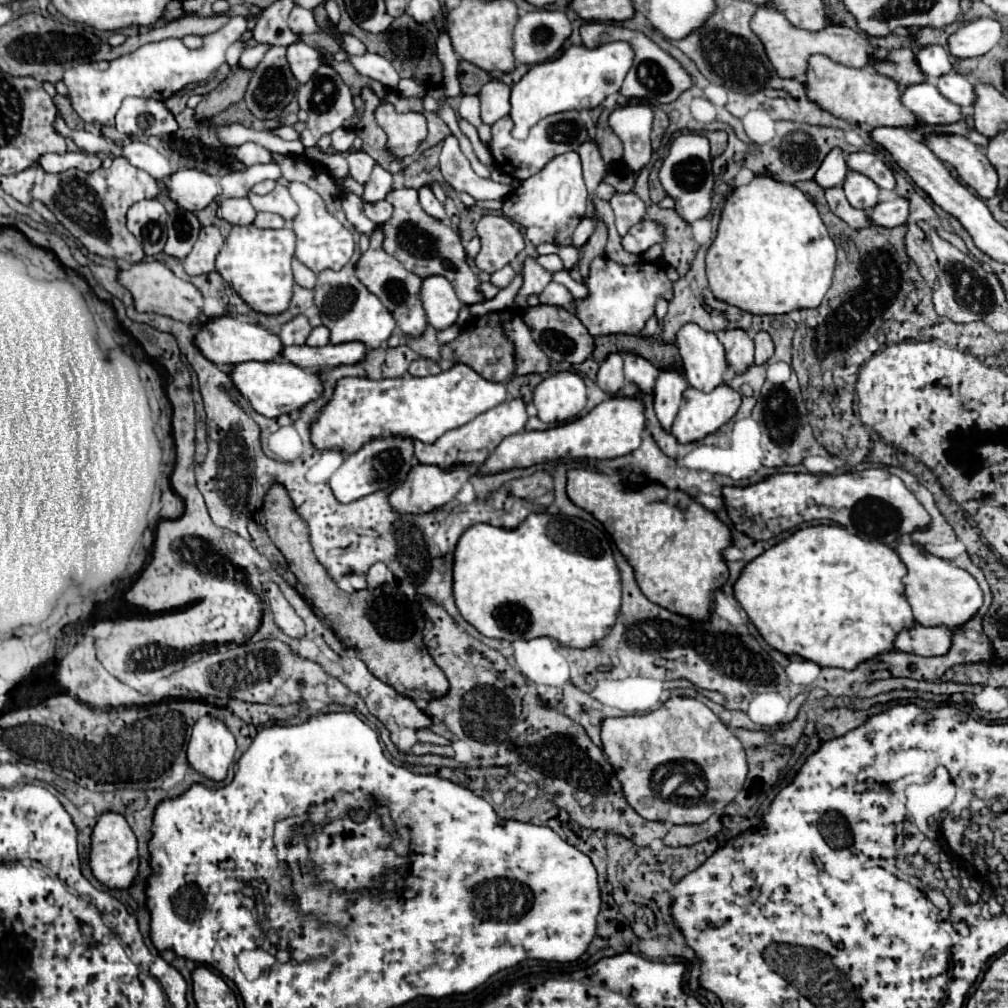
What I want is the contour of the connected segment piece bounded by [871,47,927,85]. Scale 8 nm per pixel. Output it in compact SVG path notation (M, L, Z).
M903 47L899 51L891 51L885 61L871 63L879 73L895 79L901 85L917 85L927 81L927 75L921 71L915 59L915 47Z

